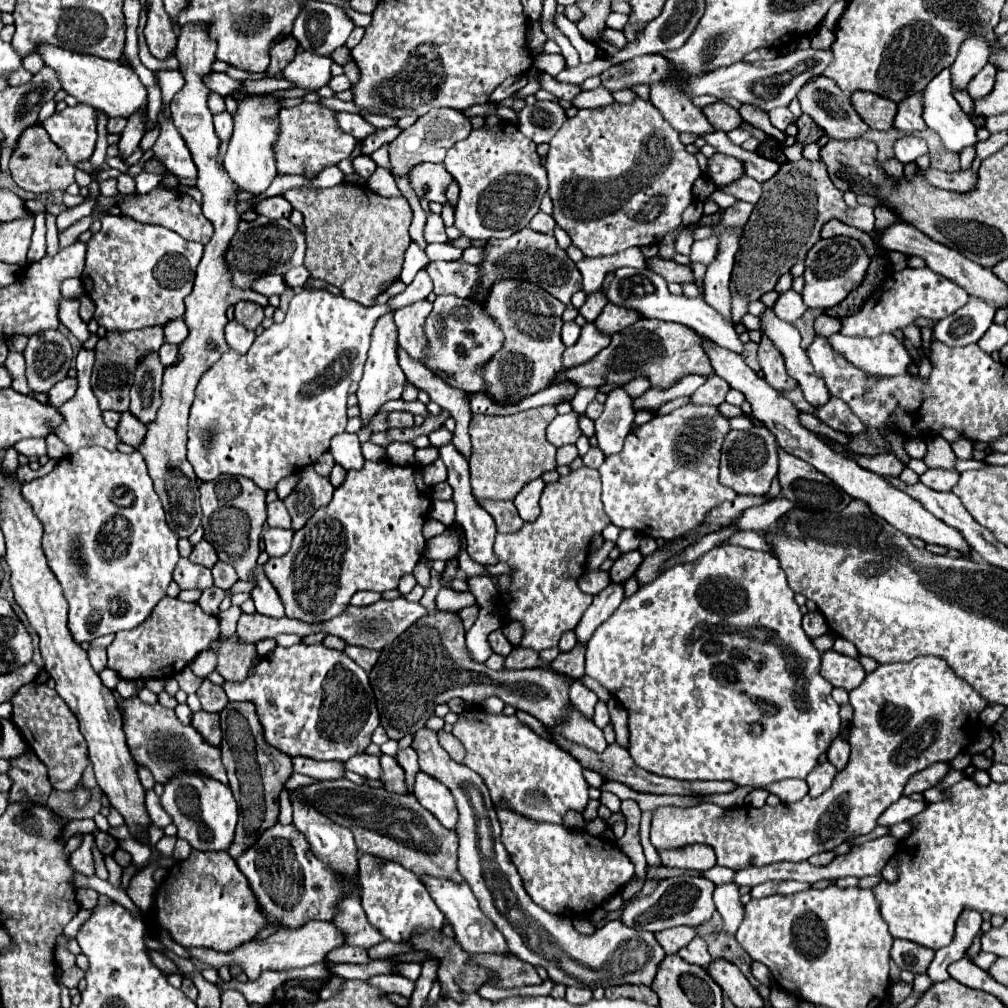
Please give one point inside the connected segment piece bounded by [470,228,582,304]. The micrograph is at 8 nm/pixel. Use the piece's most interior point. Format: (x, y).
(528, 255)

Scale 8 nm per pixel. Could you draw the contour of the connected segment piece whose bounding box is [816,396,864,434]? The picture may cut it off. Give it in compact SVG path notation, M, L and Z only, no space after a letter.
M830 398L826 404L822 404L822 408L816 408L816 416L828 424L834 430L840 430L844 434L860 434L864 432L862 422L858 420L858 416L854 416L850 412L850 408L846 406L846 402L842 402L840 398Z

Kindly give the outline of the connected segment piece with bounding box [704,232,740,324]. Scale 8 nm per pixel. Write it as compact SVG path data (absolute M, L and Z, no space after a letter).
M726 232L722 238L722 252L718 252L718 260L710 264L706 278L704 278L704 300L710 304L722 318L732 324L732 314L730 314L730 274L734 266L734 256L738 250L738 240L740 232Z

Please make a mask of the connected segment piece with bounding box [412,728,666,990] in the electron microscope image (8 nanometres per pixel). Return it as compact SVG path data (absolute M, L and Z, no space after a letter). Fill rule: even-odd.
M422 728L422 732L416 732L412 746L418 752L420 768L438 778L442 784L446 784L456 798L456 806L460 812L458 818L458 838L460 838L460 860L458 870L462 878L470 884L474 896L480 902L480 910L494 922L494 926L504 934L508 942L508 950L532 964L540 966L548 972L550 980L564 986L582 986L582 988L608 988L618 984L644 984L650 986L656 978L658 966L664 960L664 950L656 942L654 934L650 932L636 932L634 928L626 926L620 918L606 922L598 932L584 936L574 926L572 920L566 916L554 916L534 904L524 890L524 884L504 848L500 842L500 824L496 818L496 810L490 798L490 792L482 778L472 772L470 768L456 764L450 760L450 756L440 748L436 732ZM566 956L580 962L584 970L590 976L570 976L570 972L564 970Z

